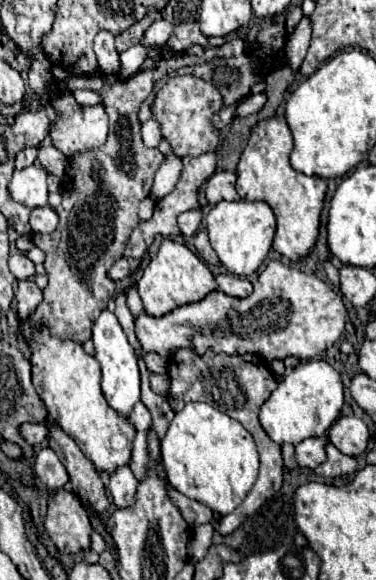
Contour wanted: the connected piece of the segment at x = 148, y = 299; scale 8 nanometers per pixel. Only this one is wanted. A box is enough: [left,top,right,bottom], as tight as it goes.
[137,240,217,318]

